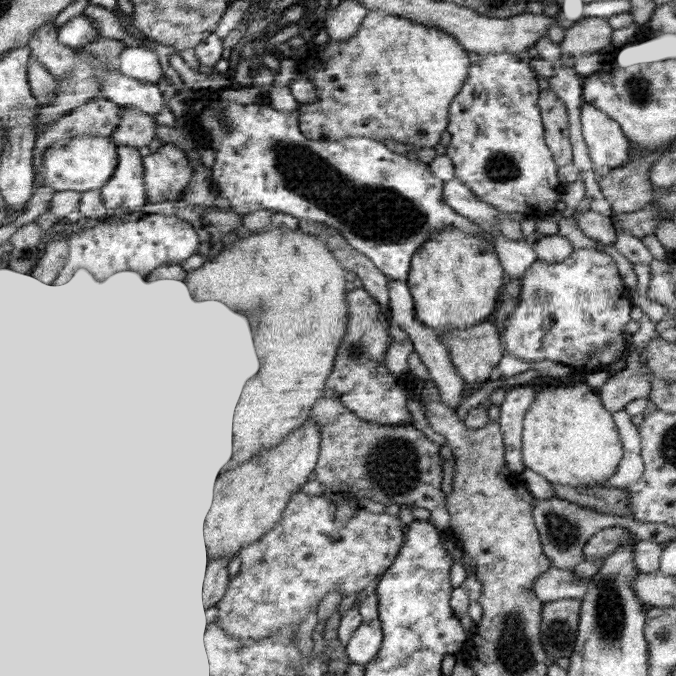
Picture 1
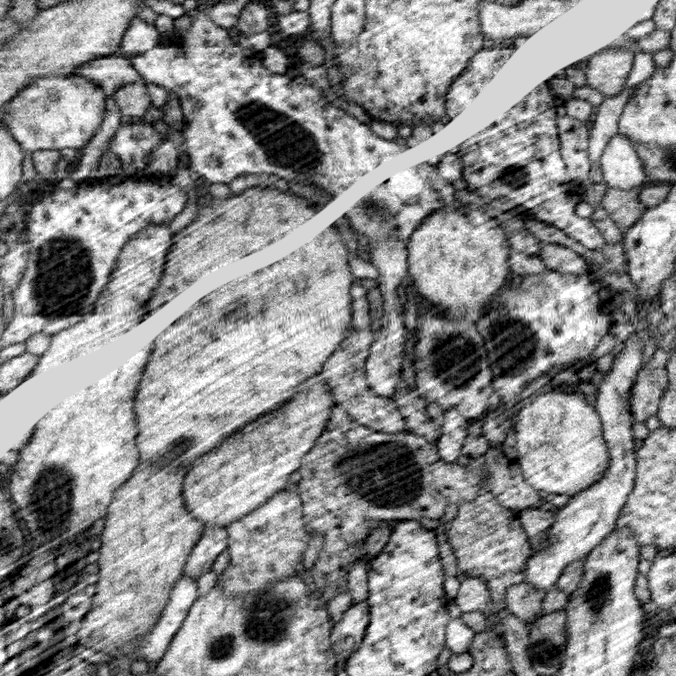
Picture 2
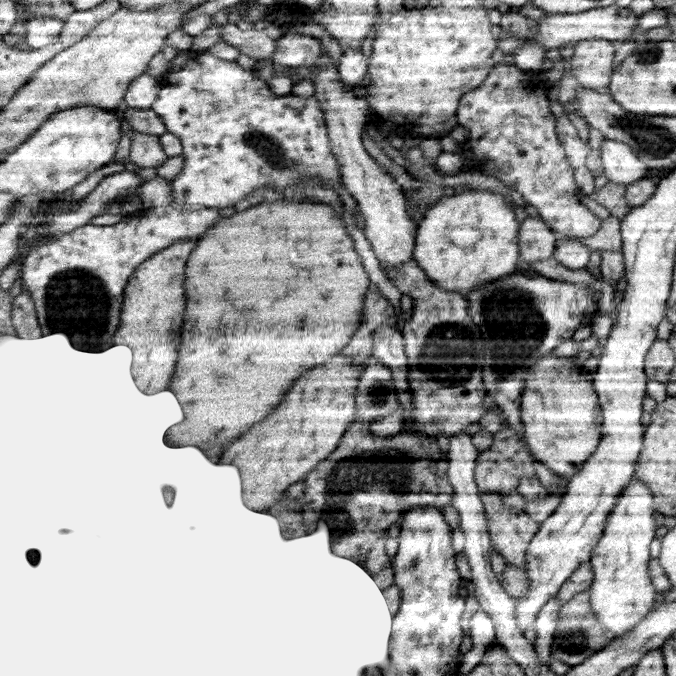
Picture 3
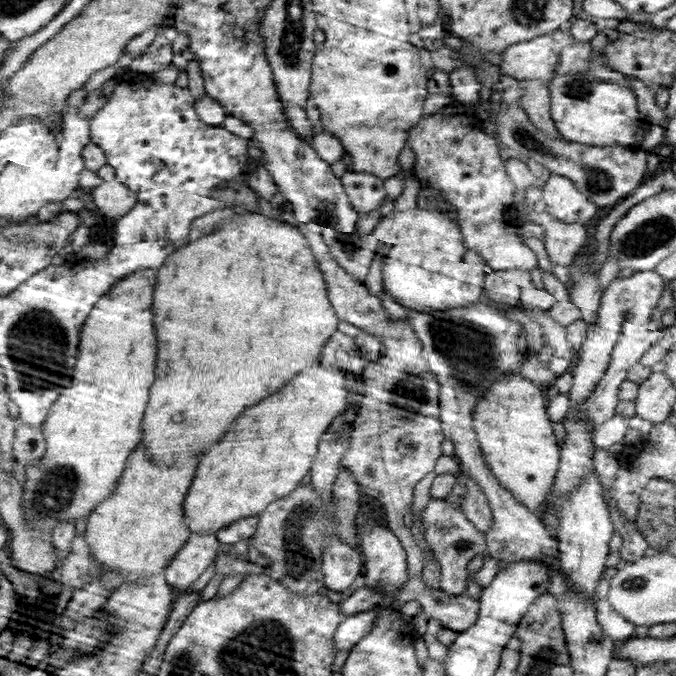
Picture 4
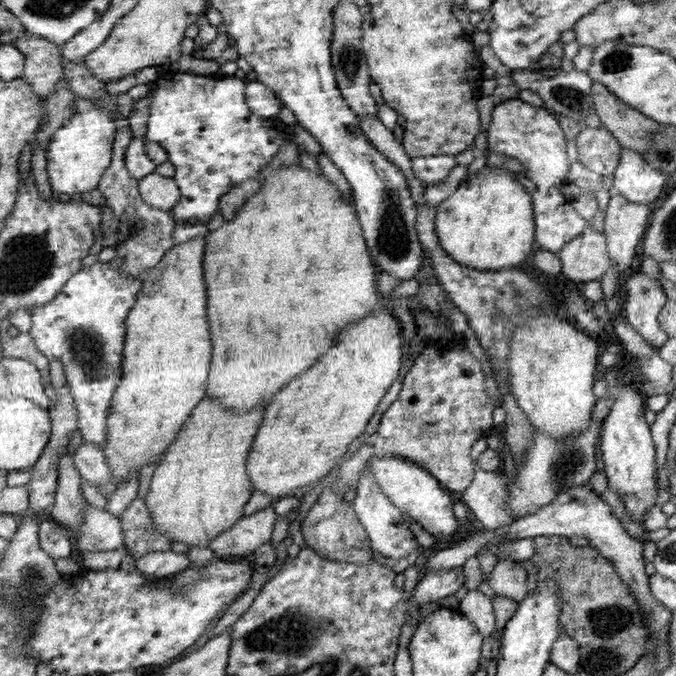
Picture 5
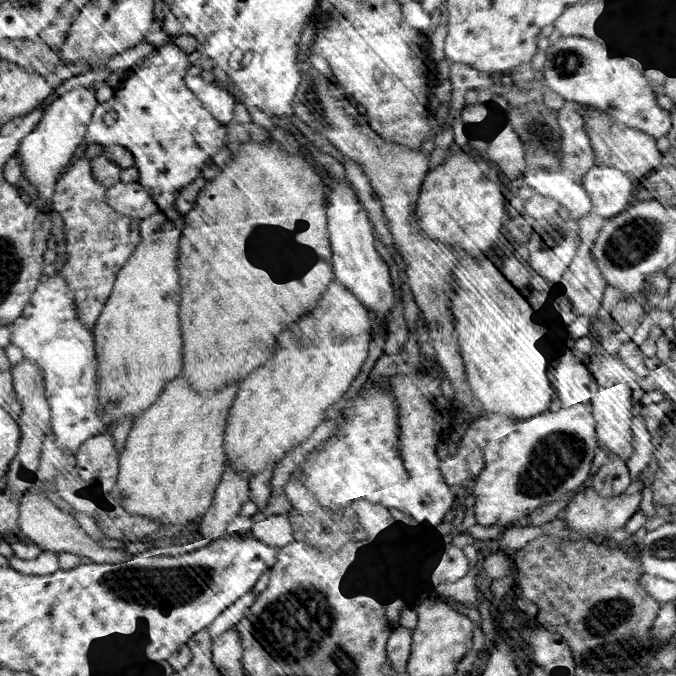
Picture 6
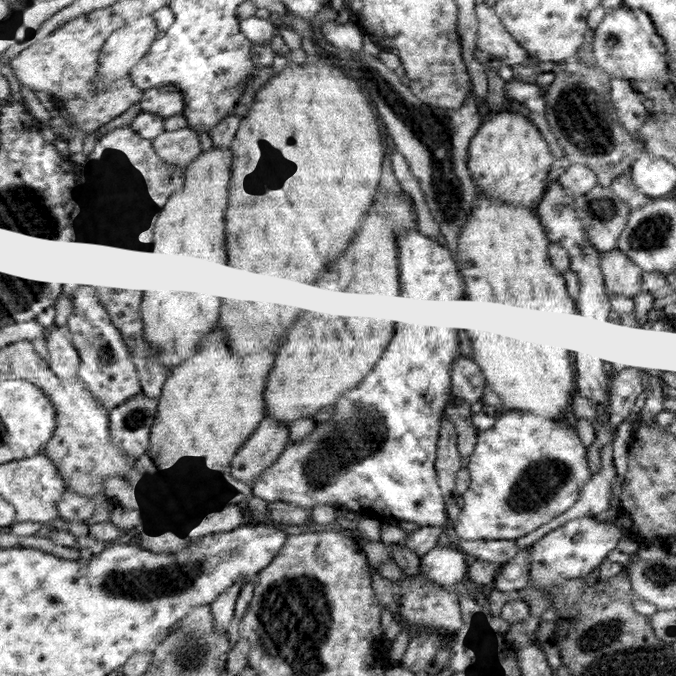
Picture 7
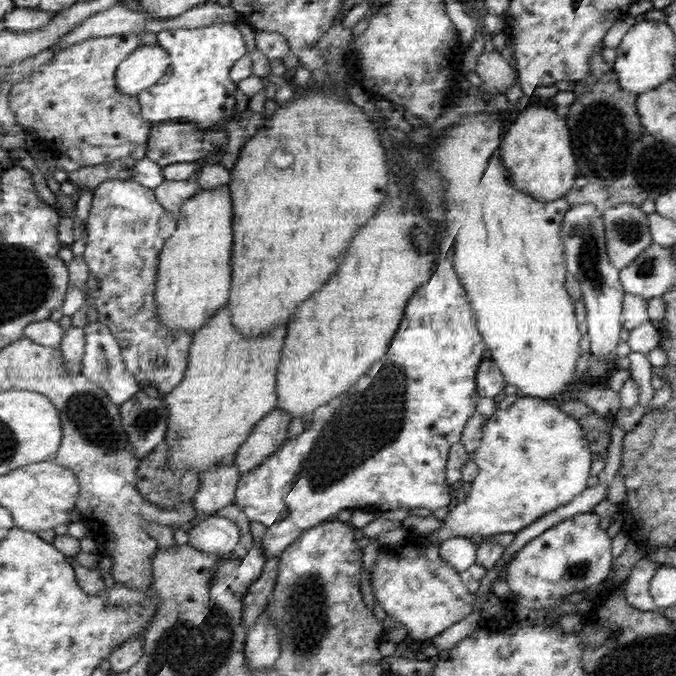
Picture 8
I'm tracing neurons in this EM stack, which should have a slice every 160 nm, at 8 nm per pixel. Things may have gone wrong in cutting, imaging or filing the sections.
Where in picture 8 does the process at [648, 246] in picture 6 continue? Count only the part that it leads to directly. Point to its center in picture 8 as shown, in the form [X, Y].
[653, 274]

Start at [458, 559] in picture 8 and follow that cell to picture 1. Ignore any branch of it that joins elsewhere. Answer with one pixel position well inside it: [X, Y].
[362, 648]

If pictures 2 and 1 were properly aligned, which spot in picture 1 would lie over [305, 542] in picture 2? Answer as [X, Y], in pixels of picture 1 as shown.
[321, 545]

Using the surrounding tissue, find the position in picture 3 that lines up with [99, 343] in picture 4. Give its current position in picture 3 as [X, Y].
[139, 307]

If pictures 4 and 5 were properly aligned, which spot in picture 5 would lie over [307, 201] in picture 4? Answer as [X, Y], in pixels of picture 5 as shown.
[369, 187]

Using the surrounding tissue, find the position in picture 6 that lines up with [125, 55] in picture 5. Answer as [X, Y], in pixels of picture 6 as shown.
[88, 60]

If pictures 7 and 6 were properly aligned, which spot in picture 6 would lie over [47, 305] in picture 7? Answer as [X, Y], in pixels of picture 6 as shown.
[17, 323]

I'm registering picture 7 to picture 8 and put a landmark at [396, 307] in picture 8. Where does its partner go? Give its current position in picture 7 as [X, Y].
[399, 268]

